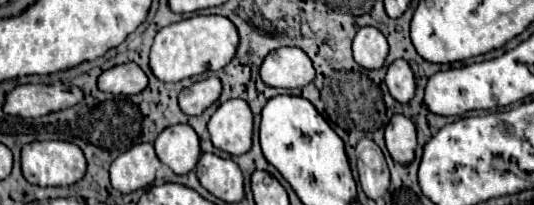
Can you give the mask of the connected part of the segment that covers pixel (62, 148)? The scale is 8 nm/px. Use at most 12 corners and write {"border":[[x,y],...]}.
{"border":[[37,141],[23,147],[31,185],[81,181],[87,159],[75,143]]}

